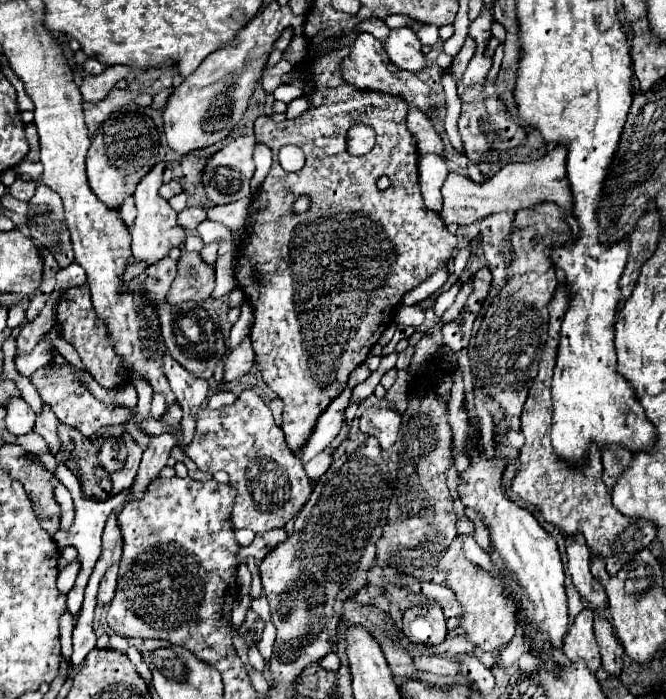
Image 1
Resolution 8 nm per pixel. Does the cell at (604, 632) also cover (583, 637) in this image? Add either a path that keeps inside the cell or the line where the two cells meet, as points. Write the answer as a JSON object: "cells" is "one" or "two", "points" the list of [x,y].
{"cells":"two","points":[[596,616],[594,618],[594,634],[600,649],[602,666]]}

